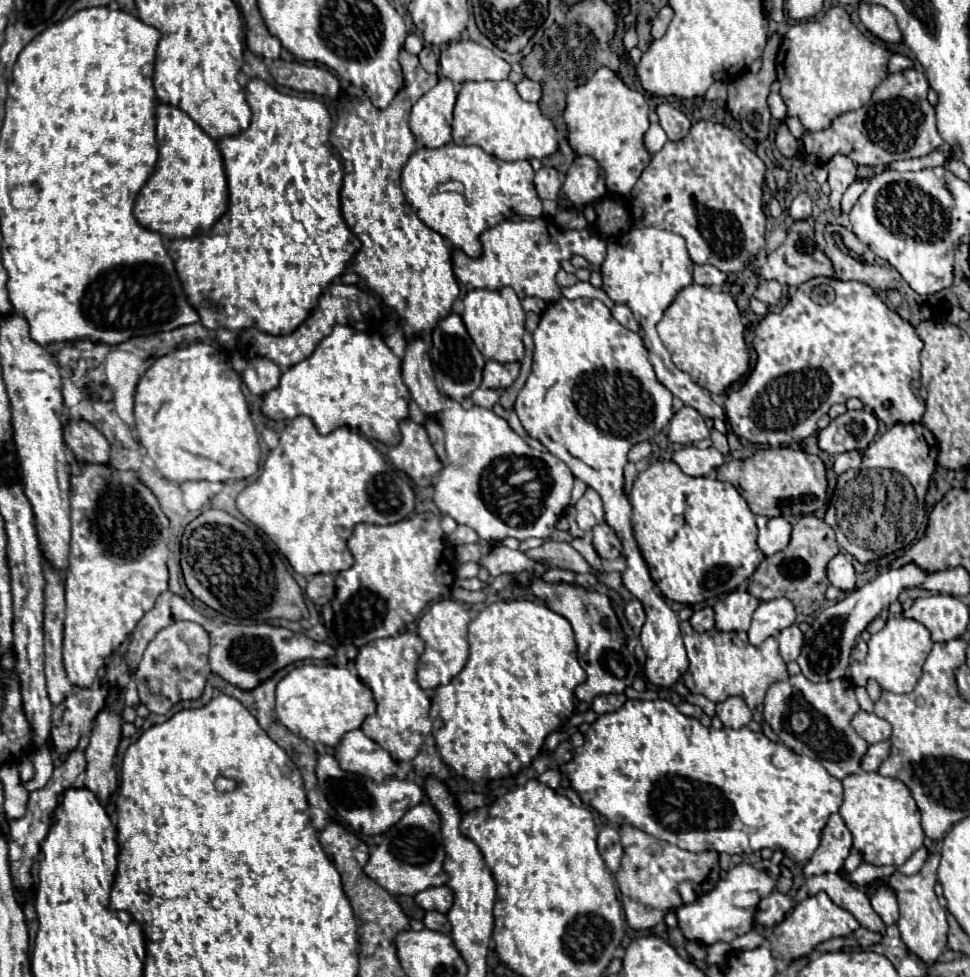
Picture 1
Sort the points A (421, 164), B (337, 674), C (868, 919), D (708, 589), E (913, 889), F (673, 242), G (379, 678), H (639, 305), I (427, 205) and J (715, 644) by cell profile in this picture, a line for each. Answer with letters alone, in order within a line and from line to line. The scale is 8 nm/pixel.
A I
B
C
D
E
F H
G
J

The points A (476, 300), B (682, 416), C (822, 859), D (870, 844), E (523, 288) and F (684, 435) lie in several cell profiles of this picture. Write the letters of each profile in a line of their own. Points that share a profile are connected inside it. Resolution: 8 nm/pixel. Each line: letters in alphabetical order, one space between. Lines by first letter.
A
B F
C
D
E

